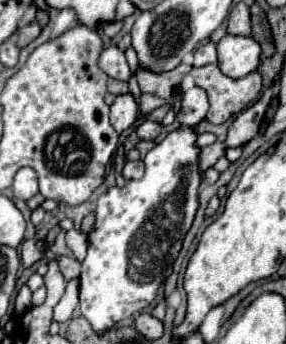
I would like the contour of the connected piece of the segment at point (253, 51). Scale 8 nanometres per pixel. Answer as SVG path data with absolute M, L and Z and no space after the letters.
M226 35L218 41L218 65L232 79L246 77L260 65L260 45L252 37Z

